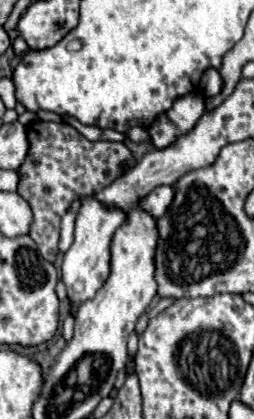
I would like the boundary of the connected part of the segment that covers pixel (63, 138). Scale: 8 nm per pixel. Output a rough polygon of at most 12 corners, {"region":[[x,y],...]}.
{"region":[[66,123],[26,125],[28,235],[58,253],[60,219],[136,161]]}

